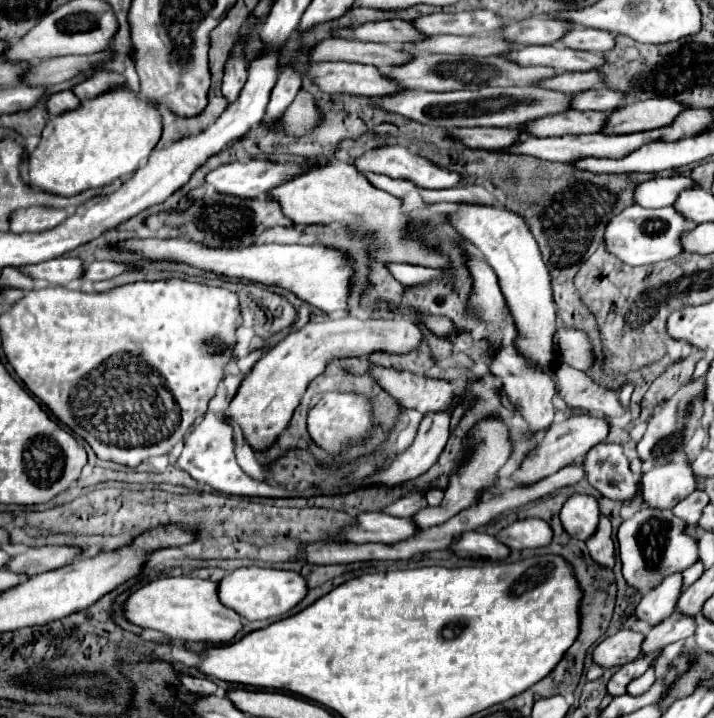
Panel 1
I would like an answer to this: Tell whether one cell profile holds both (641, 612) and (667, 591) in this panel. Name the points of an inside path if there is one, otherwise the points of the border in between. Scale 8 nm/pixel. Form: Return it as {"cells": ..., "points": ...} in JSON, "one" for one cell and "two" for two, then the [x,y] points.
{"cells":"one","points":[[640,609],[652,609]]}

